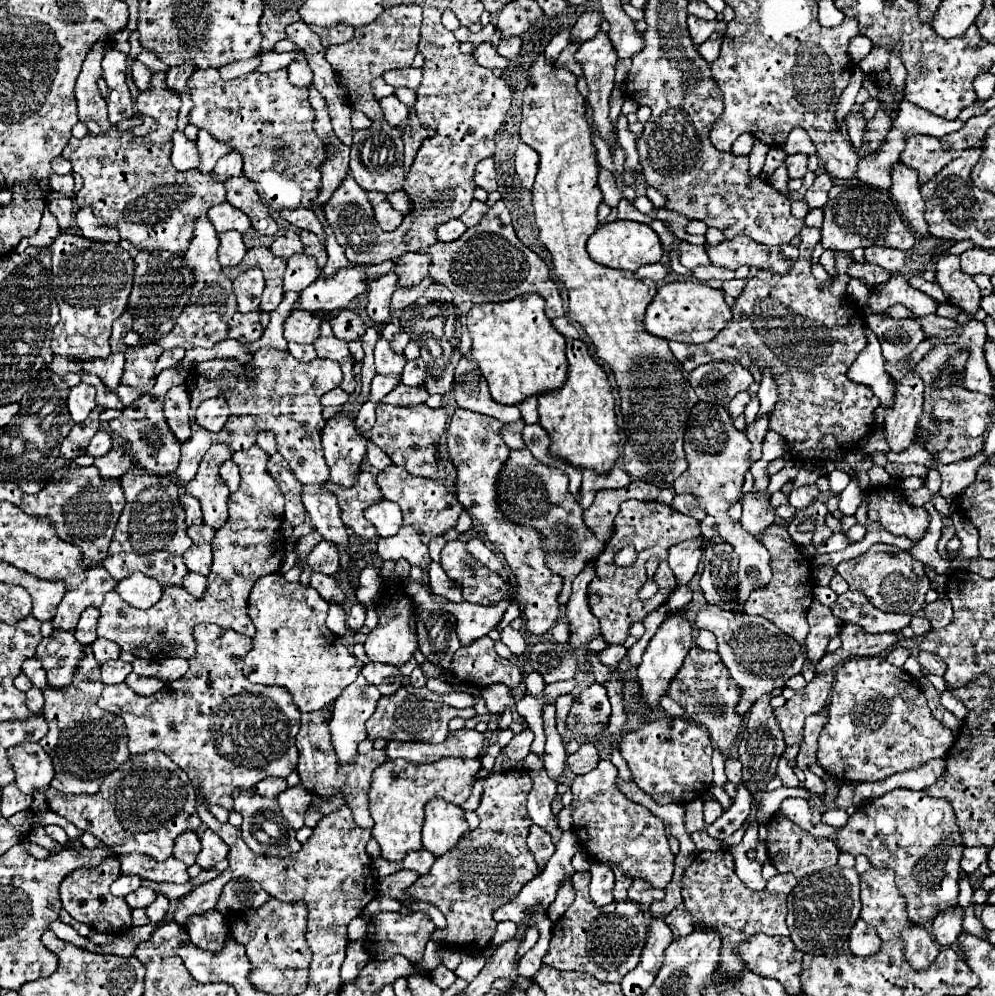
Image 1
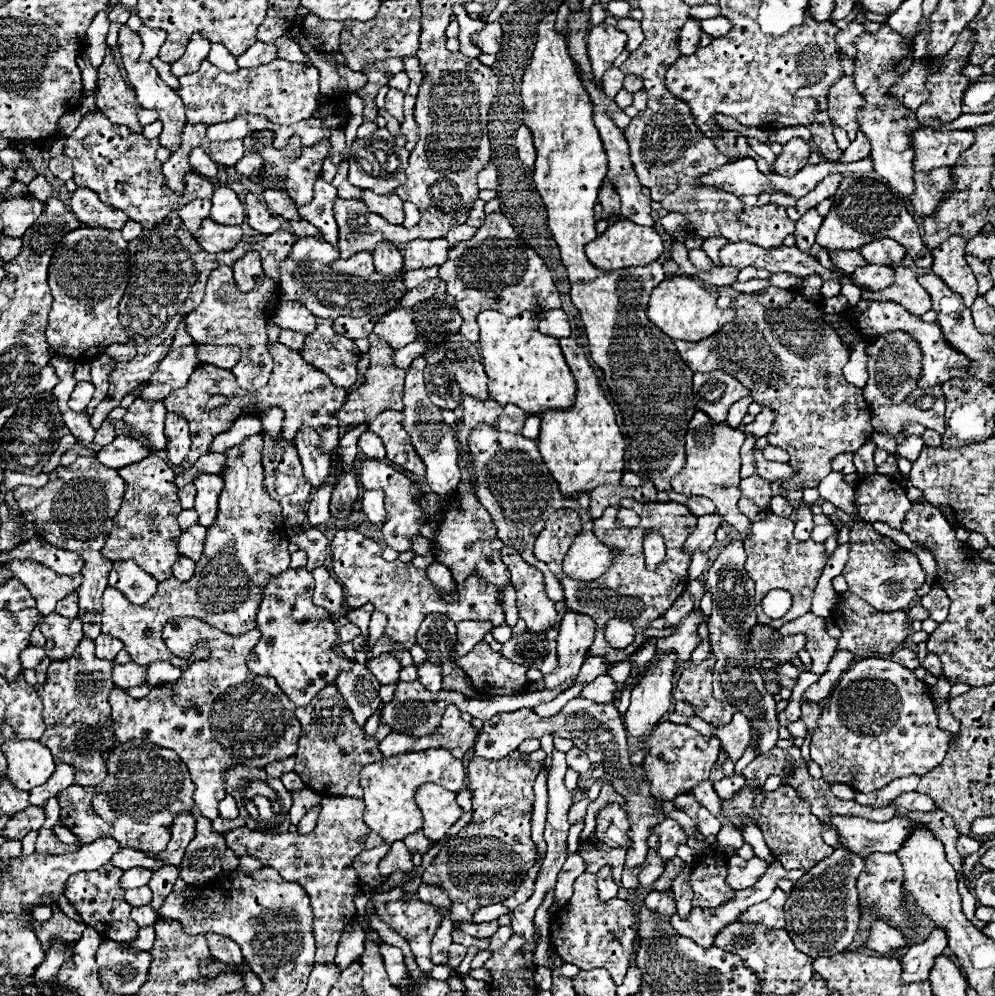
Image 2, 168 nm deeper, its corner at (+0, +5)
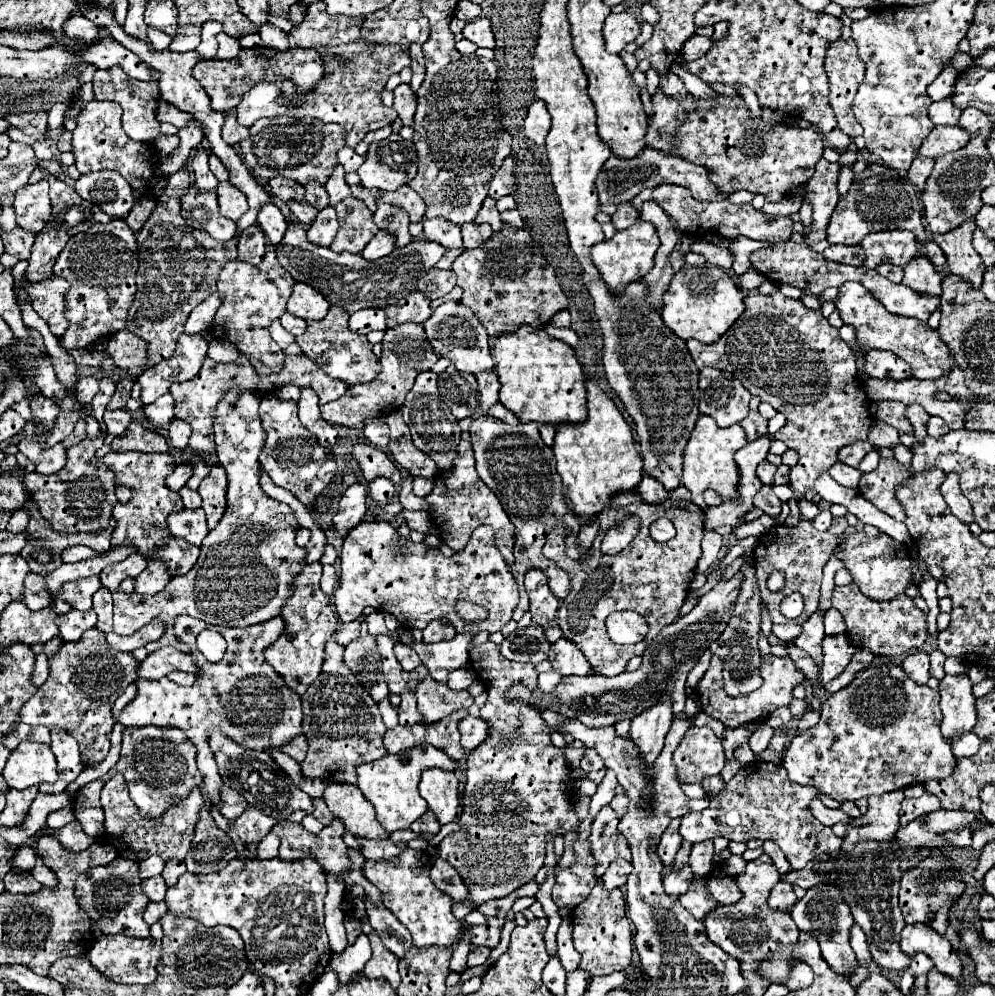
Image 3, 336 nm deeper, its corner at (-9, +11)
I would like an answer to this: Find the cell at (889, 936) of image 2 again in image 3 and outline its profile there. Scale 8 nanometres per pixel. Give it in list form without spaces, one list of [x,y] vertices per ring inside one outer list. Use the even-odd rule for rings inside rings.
[[[907,924],[901,932],[901,950],[909,956],[913,952],[927,954],[935,968],[955,980],[961,980],[961,958],[951,948],[949,940],[937,934],[933,928],[925,924]]]

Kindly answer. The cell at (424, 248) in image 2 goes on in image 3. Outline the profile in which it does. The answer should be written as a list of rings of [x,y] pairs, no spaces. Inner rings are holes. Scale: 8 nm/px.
[[[429,218],[423,220],[425,238],[437,242],[445,248],[461,248],[461,226],[449,222],[447,218]]]

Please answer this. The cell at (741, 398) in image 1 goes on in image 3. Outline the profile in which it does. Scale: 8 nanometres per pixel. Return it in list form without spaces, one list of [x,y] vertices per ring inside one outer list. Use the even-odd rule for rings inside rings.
[[[757,396],[751,398],[751,402],[749,402],[749,414],[747,414],[747,418],[741,422],[743,430],[747,432],[747,442],[753,442],[753,440],[761,438],[761,434],[769,434],[769,430],[767,430],[767,418],[763,418],[763,416],[759,414],[759,410],[757,410],[759,402],[761,402],[761,400],[759,400]]]

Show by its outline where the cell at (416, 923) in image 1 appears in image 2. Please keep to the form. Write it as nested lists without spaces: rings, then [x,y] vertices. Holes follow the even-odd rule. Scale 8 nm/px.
[[[383,877],[375,888],[377,890],[374,896],[372,896],[374,906],[376,906],[376,916],[378,916],[382,922],[386,922],[394,932],[398,932],[398,934],[408,942],[408,946],[410,946],[410,950],[412,950],[418,966],[420,966],[424,972],[430,972],[430,970],[432,970],[432,962],[430,962],[430,942],[432,942],[432,936],[434,936],[434,932],[438,930],[442,918],[440,918],[436,906],[418,900],[417,892],[412,892],[409,895],[402,894],[400,885],[392,887],[387,891],[379,890],[385,880],[386,877]]]

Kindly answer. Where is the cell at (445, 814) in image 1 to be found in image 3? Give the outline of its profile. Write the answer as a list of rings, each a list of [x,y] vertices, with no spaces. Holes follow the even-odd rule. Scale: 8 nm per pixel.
[[[427,768],[421,774],[419,794],[427,800],[429,808],[441,824],[449,824],[459,810],[459,782],[455,772]]]

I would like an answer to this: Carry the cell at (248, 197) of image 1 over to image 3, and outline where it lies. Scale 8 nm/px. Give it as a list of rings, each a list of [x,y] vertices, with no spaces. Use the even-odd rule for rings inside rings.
[[[267,204],[267,206],[259,212],[257,224],[259,224],[261,230],[265,232],[269,244],[273,244],[273,246],[277,246],[277,244],[281,242],[285,230],[287,230],[287,222],[285,222],[281,210],[279,210],[277,206],[273,206],[273,204]]]

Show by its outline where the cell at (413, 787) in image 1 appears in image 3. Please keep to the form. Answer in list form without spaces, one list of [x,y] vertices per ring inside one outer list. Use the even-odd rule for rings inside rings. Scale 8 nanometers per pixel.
[[[425,744],[399,754],[385,754],[383,758],[371,764],[357,766],[357,788],[375,806],[377,820],[387,832],[407,830],[427,810],[427,802],[421,798],[417,784],[419,784],[421,772],[431,766],[441,766],[443,770],[455,770],[457,762],[453,762],[445,752]]]

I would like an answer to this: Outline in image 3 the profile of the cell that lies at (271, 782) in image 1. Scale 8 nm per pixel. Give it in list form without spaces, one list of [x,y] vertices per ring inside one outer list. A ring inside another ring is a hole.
[[[301,734],[301,736],[293,738],[293,742],[289,742],[289,746],[283,746],[281,750],[285,754],[289,754],[293,760],[301,762],[305,758],[305,754],[307,754],[307,738]]]

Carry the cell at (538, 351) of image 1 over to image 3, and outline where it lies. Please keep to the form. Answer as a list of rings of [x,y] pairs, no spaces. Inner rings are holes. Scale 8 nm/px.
[[[521,326],[513,334],[501,334],[495,340],[493,348],[493,358],[495,358],[495,372],[501,382],[499,390],[499,402],[511,410],[519,422],[539,422],[539,424],[581,424],[585,422],[587,416],[587,392],[585,392],[585,376],[583,368],[575,358],[573,348],[569,344],[559,342],[551,338],[543,328],[531,328],[531,326]]]

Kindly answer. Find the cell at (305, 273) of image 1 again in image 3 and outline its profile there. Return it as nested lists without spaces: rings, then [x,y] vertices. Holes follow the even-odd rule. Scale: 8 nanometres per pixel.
[[[327,206],[325,210],[321,210],[317,214],[315,222],[307,230],[307,238],[313,244],[329,246],[331,240],[335,238],[335,234],[337,234],[337,230],[339,230],[339,222],[337,222],[337,216],[335,216],[335,208]]]

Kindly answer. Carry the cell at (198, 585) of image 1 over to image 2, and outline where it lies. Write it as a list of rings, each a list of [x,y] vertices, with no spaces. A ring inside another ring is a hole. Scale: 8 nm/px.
[[[180,558],[174,566],[172,566],[172,570],[174,570],[174,576],[178,578],[178,580],[190,580],[192,578],[192,572],[194,572],[194,560],[188,560],[188,558]]]

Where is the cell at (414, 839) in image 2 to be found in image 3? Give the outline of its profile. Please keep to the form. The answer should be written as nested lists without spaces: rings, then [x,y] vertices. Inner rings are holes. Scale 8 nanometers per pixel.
[[[427,810],[417,822],[413,822],[411,824],[411,830],[415,832],[415,834],[437,834],[439,830],[441,830],[441,824],[437,822],[437,818],[435,818],[435,814],[431,812],[431,810]]]

